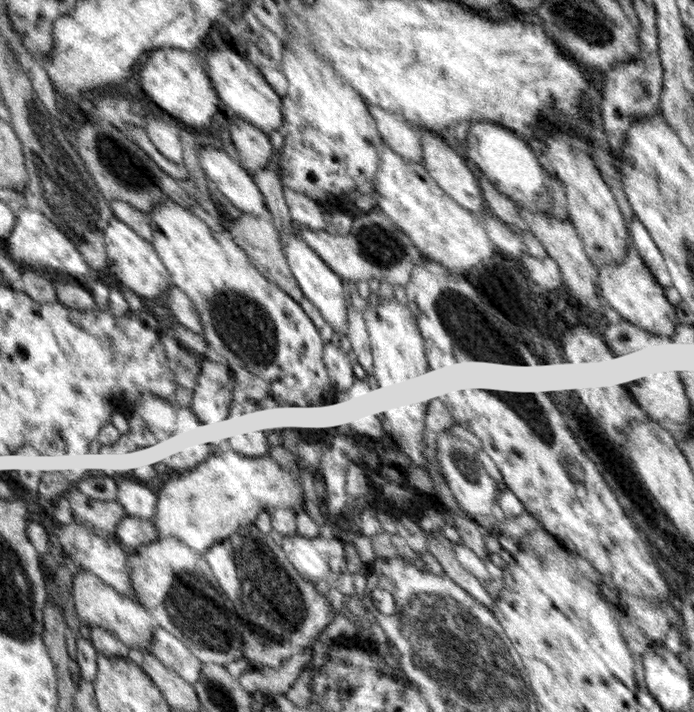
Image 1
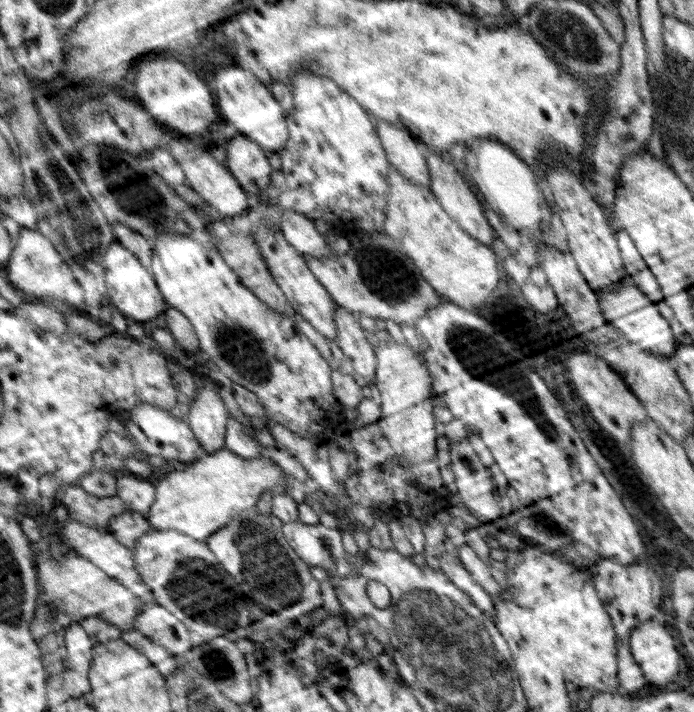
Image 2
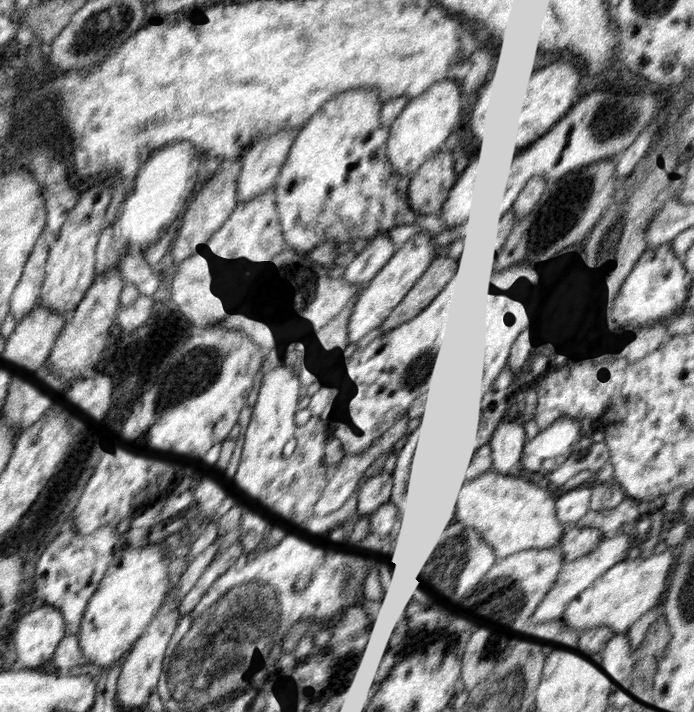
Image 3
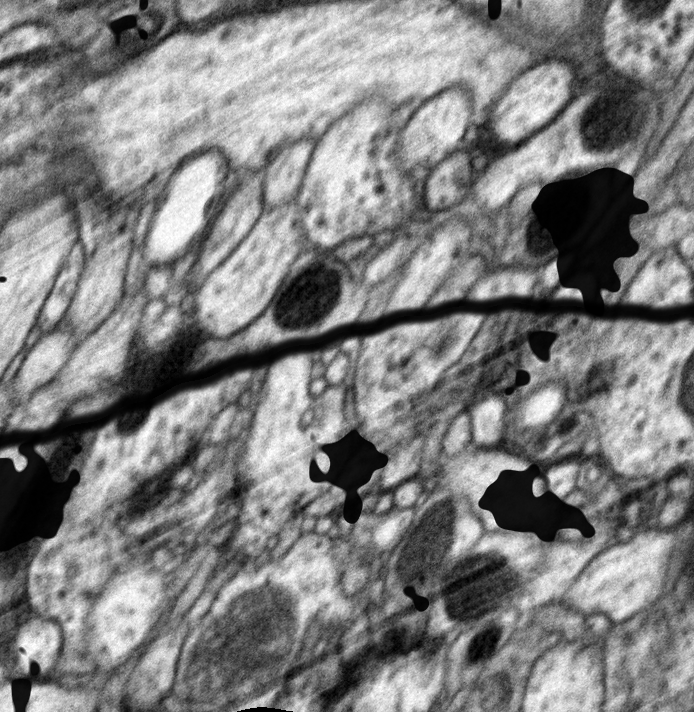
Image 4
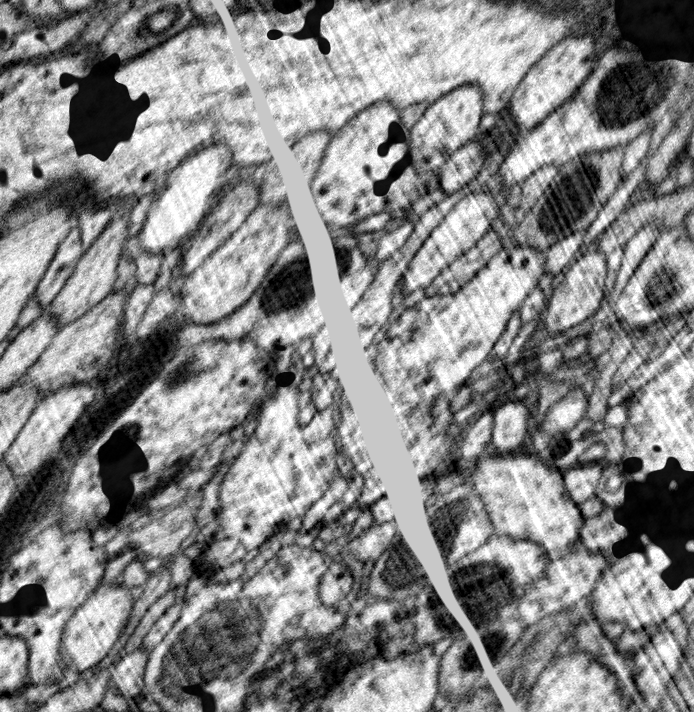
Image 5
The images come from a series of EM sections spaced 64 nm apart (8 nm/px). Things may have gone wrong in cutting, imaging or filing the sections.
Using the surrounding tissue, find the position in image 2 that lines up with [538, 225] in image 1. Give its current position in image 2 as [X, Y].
[536, 248]

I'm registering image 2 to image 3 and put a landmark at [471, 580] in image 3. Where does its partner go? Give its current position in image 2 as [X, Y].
[228, 560]

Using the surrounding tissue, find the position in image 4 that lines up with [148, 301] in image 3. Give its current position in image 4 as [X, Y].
[174, 313]

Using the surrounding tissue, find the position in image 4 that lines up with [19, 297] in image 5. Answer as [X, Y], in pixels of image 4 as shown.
[27, 314]

